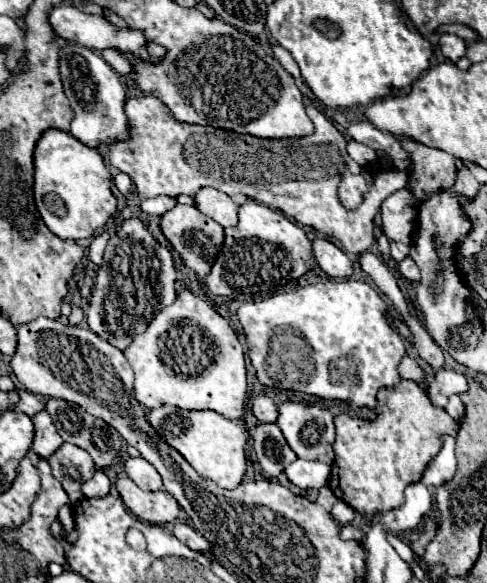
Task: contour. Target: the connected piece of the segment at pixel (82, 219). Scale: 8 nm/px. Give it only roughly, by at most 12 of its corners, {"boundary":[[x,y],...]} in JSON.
{"boundary":[[50,129],[34,153],[34,201],[64,241],[116,213],[98,149]]}

